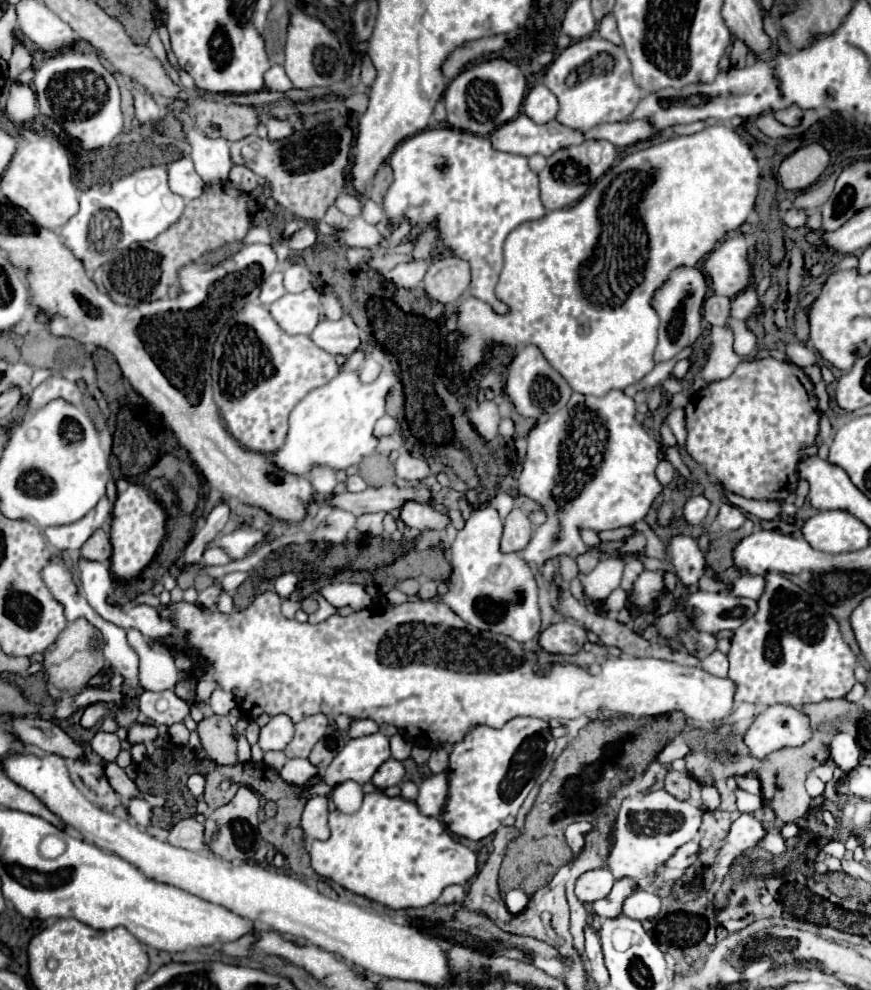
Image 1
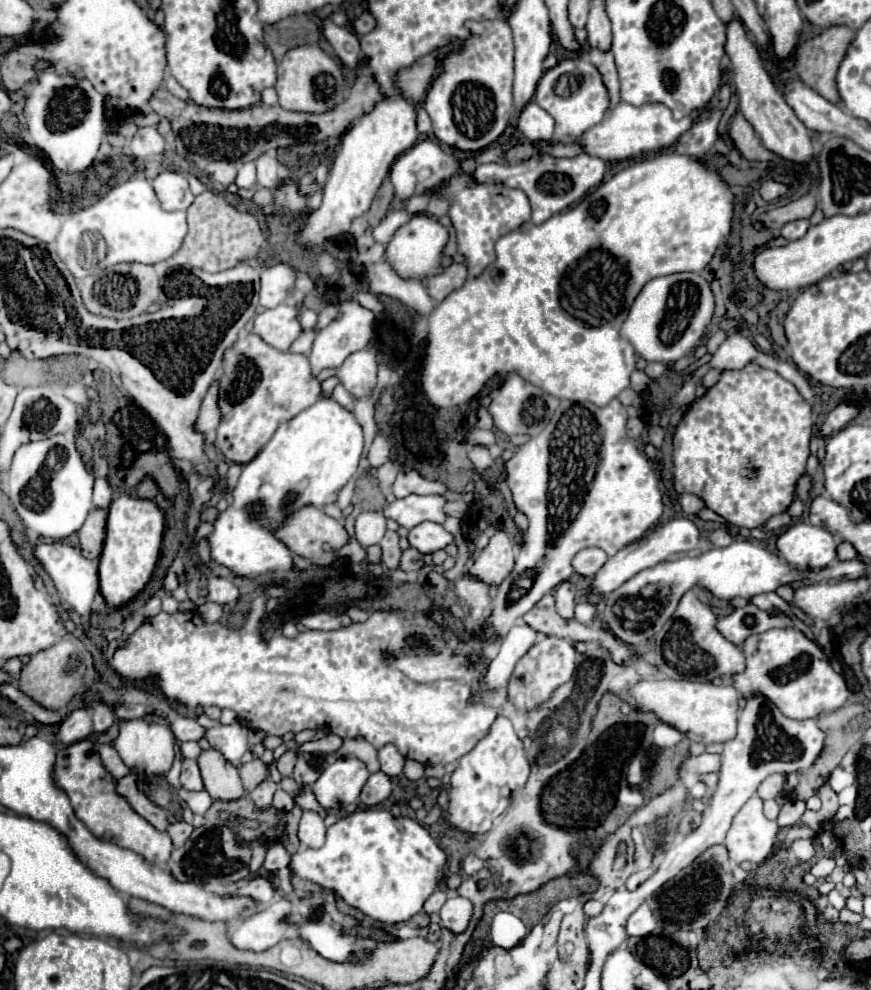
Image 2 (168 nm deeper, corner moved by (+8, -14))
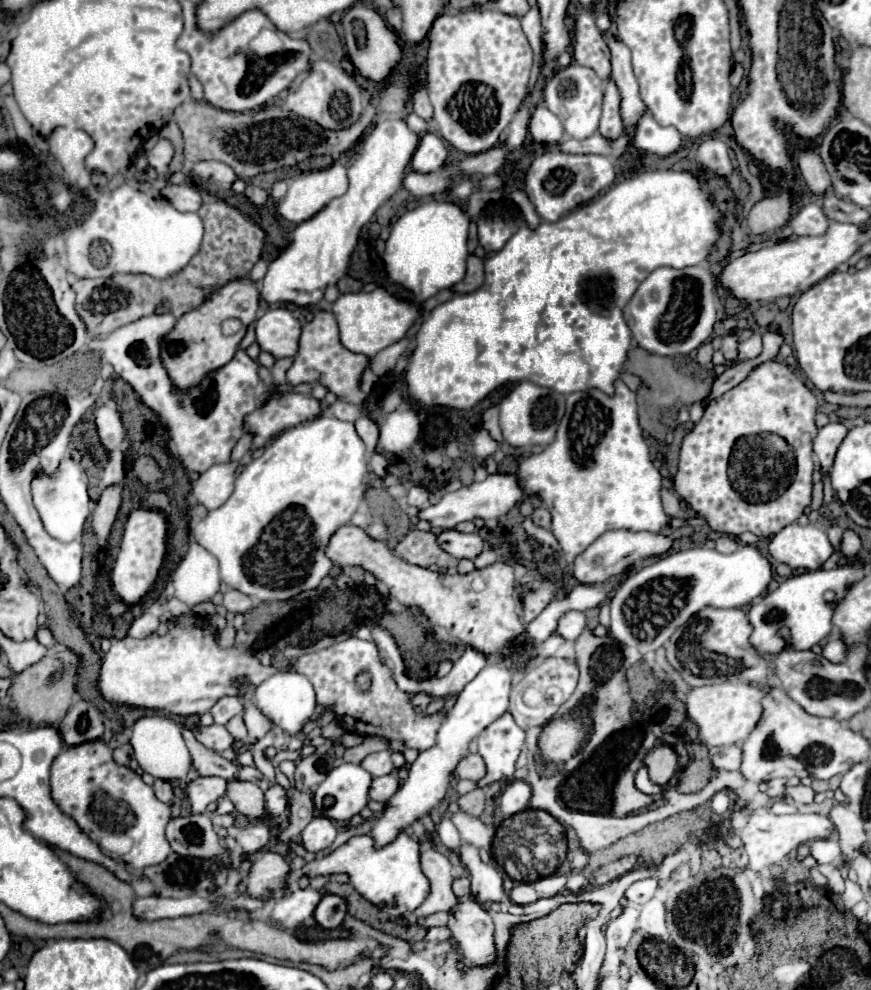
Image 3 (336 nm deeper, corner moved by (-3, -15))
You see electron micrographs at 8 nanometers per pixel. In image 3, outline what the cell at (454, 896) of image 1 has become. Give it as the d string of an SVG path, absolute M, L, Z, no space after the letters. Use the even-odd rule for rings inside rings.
M472 896L458 898L456 906L450 910L448 928L452 930L452 938L460 942L462 956L472 966L484 968L496 962L494 922Z

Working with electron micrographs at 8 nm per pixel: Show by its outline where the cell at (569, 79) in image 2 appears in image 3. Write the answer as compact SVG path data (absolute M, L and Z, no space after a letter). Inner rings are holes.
M570 64L568 68L556 72L546 82L546 88L544 88L546 108L560 118L566 134L576 140L584 140L598 130L598 122L602 114L602 98L604 98L604 82L596 76L592 68L586 68L580 64Z

